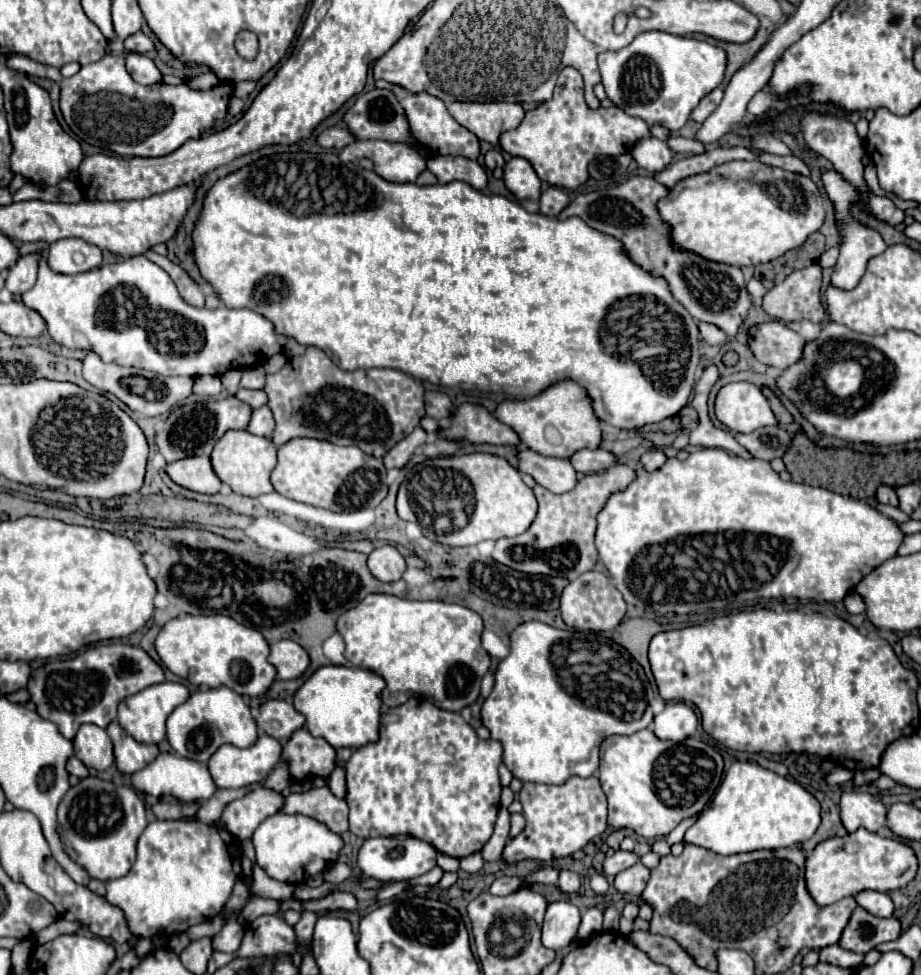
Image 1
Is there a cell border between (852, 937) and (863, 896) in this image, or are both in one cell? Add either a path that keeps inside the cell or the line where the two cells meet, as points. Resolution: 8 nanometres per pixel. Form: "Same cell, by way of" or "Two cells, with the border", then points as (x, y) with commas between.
Two cells, with the border (857, 906), (862, 907), (862, 909), (868, 911), (870, 915), (875, 915), (876, 917), (890, 918), (896, 915)

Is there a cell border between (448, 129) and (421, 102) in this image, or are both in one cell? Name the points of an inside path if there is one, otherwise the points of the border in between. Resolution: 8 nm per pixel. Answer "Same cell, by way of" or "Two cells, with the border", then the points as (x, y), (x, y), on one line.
Same cell, by way of (447, 119)

